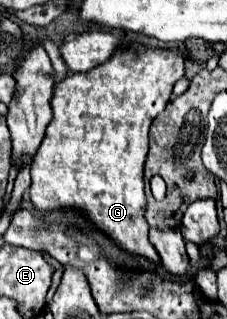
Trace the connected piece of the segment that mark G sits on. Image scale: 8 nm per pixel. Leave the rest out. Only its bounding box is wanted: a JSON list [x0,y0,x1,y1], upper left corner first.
[31,41,187,261]

